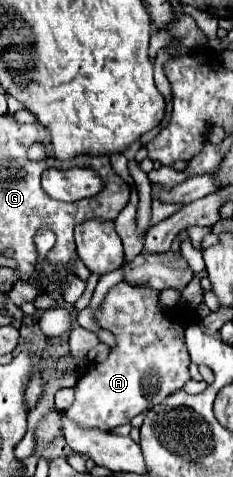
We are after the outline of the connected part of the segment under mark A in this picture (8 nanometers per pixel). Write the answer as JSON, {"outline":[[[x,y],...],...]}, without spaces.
{"outline":[[[117,284],[109,290],[103,304],[95,312],[99,326],[113,332],[117,336],[117,346],[111,350],[109,358],[101,364],[93,364],[75,384],[75,400],[65,416],[85,428],[97,428],[109,432],[121,424],[129,424],[137,414],[151,410],[157,406],[165,396],[183,388],[183,384],[191,378],[189,376],[189,352],[185,350],[183,342],[183,328],[173,326],[173,314],[161,312],[157,306],[159,292],[147,286],[131,286],[131,284]]]}

